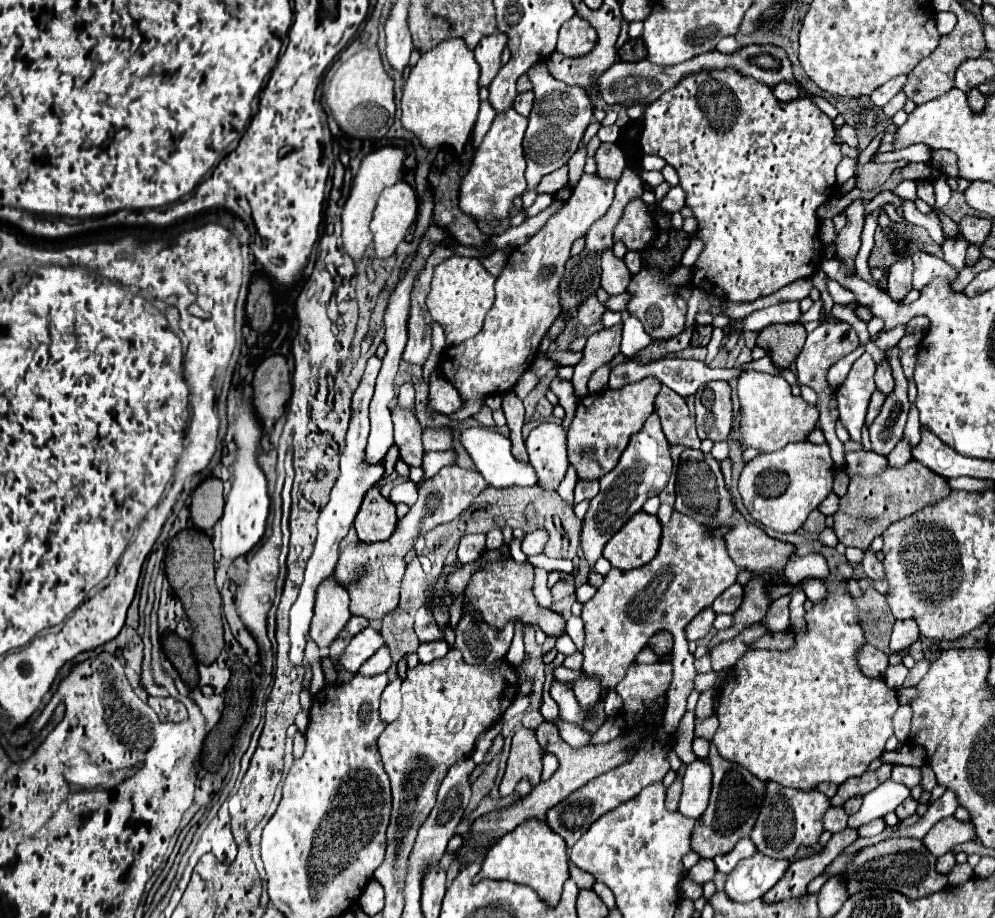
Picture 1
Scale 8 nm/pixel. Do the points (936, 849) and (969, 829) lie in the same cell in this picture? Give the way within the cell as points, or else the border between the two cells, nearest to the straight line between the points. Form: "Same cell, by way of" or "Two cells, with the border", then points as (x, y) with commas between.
Same cell, by way of (952, 837)

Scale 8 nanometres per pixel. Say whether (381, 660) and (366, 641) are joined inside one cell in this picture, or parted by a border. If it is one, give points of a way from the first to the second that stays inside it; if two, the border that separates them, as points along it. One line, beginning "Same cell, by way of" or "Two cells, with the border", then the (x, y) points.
Two cells, with the border (359, 673), (361, 666), (384, 645)

